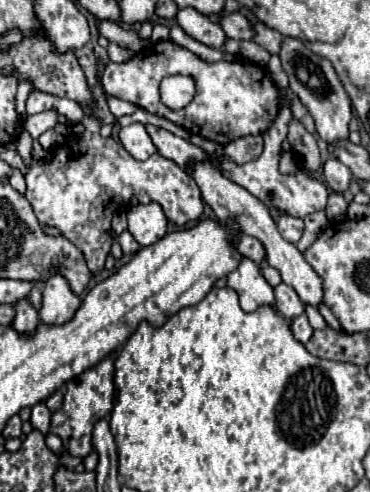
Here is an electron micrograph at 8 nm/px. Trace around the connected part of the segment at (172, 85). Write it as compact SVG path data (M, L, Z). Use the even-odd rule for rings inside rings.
M167 76L161 82L161 100L169 108L185 108L195 96L195 80L191 76Z

